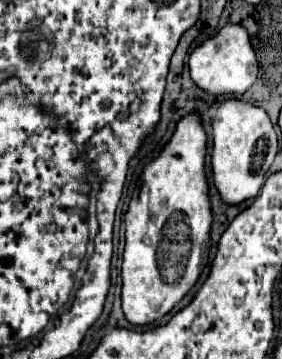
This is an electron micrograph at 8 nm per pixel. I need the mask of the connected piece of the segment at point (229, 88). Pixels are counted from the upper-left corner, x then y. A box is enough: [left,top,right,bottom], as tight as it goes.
[188,22,258,94]

